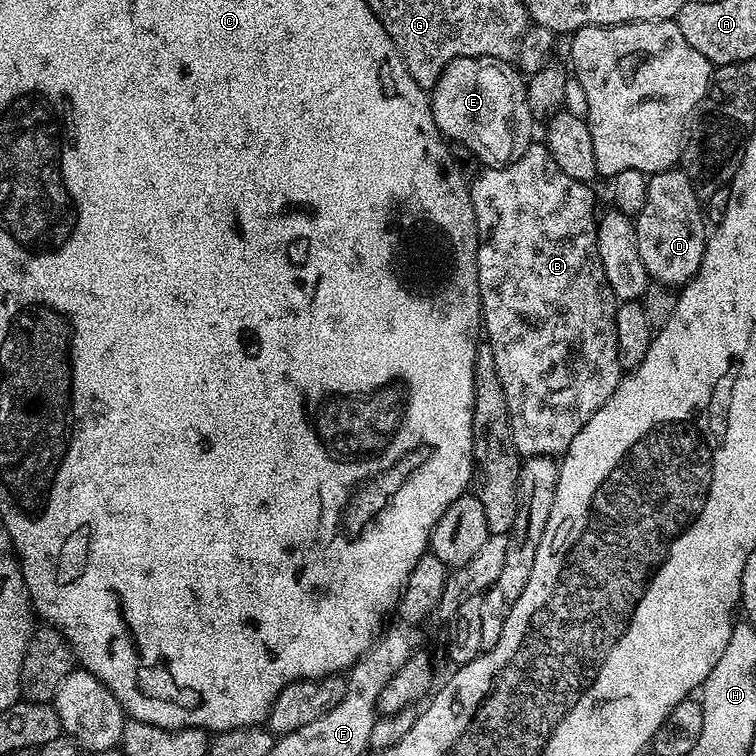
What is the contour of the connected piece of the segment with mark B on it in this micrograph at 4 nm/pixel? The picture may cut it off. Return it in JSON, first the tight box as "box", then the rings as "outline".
{"box":[470,142,622,457],"outline":[[[533,142],[512,164],[501,168],[485,167],[484,173],[470,184],[472,205],[476,215],[476,232],[480,236],[480,249],[476,257],[480,267],[480,310],[482,313],[482,328],[488,332],[488,344],[494,366],[498,370],[498,378],[502,382],[502,390],[506,394],[508,417],[512,427],[514,446],[520,451],[521,457],[551,456],[563,457],[568,451],[570,442],[590,422],[590,418],[614,394],[614,390],[621,382],[622,369],[618,358],[618,338],[616,337],[616,309],[618,301],[613,294],[608,279],[604,277],[604,267],[600,261],[600,251],[596,245],[596,226],[598,211],[596,200],[587,183],[570,178],[559,169],[558,162],[554,162],[552,153],[543,143]]]}

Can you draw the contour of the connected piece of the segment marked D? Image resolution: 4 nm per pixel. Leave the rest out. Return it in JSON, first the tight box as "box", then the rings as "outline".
{"box":[634,167,710,286],"outline":[[[679,167],[668,168],[664,172],[653,172],[648,176],[646,190],[646,206],[634,217],[636,233],[638,234],[638,254],[642,254],[642,262],[646,266],[649,277],[655,283],[669,286],[683,286],[693,280],[702,266],[704,251],[710,235],[706,223],[706,212],[702,207],[702,197],[688,173]]]}

